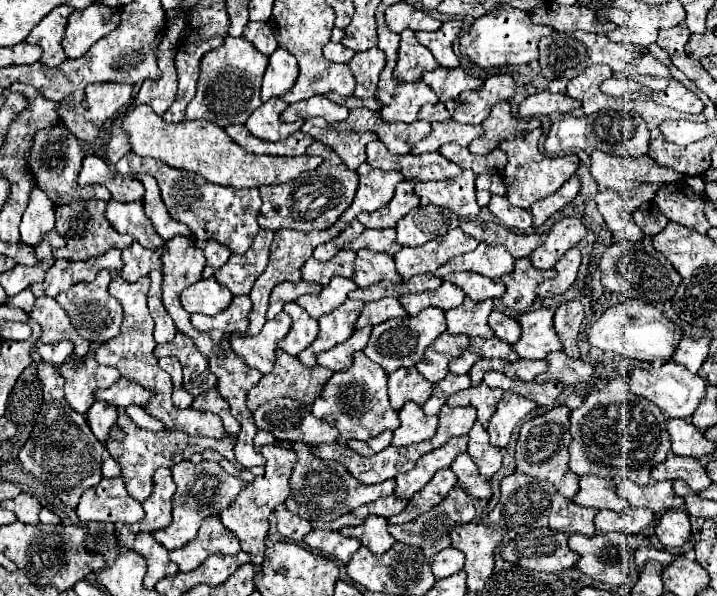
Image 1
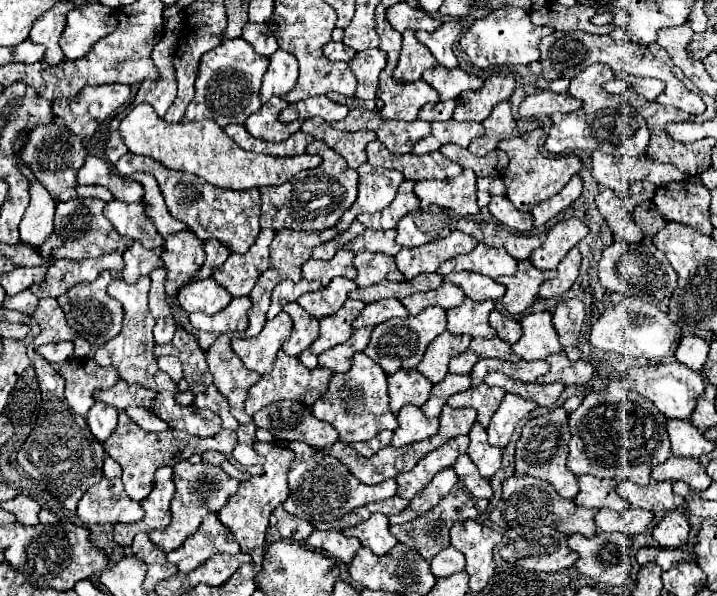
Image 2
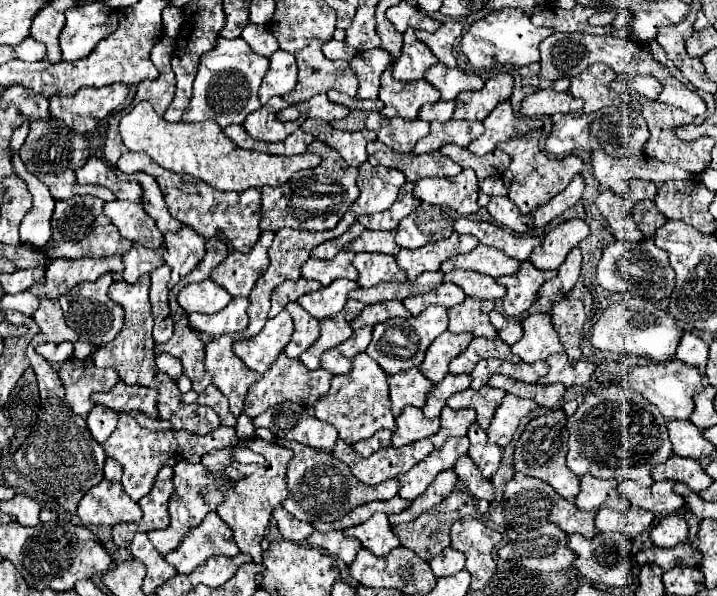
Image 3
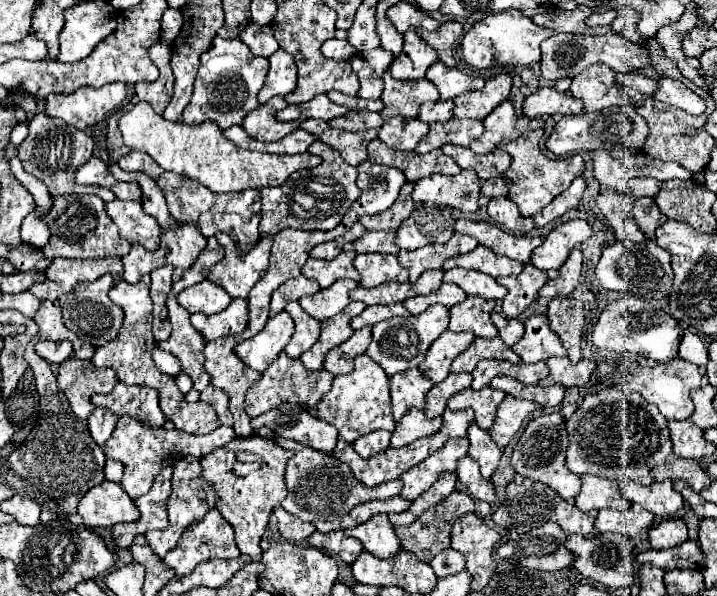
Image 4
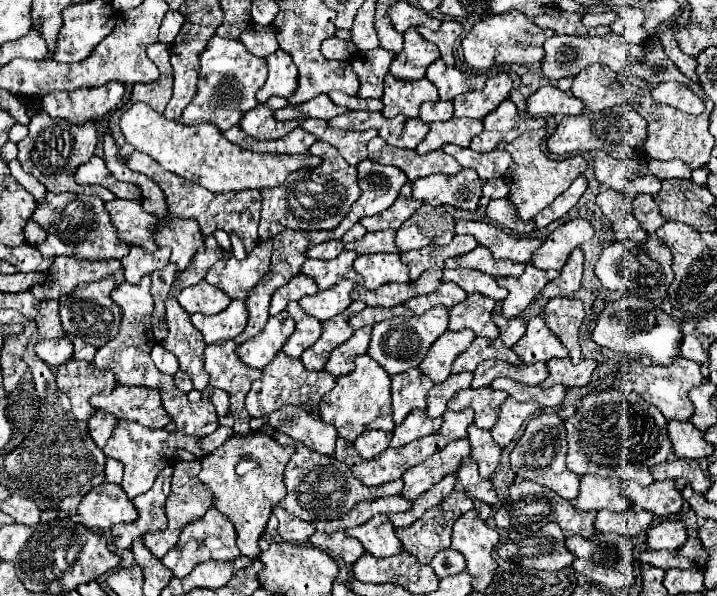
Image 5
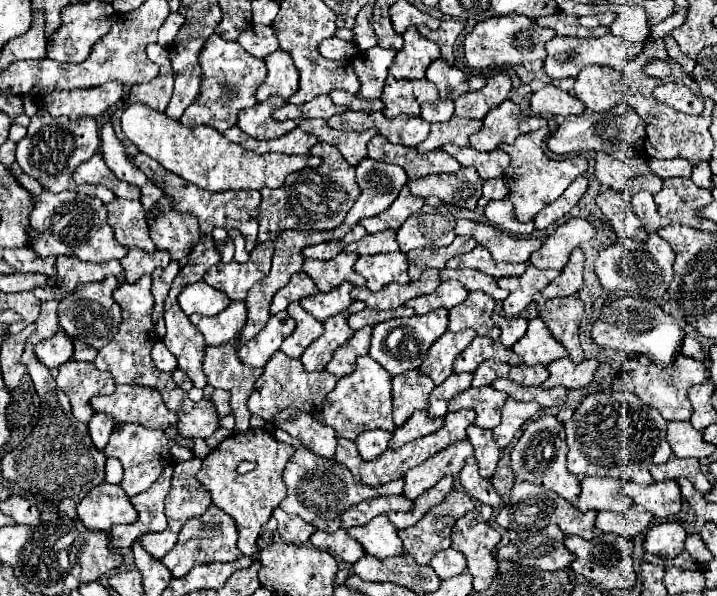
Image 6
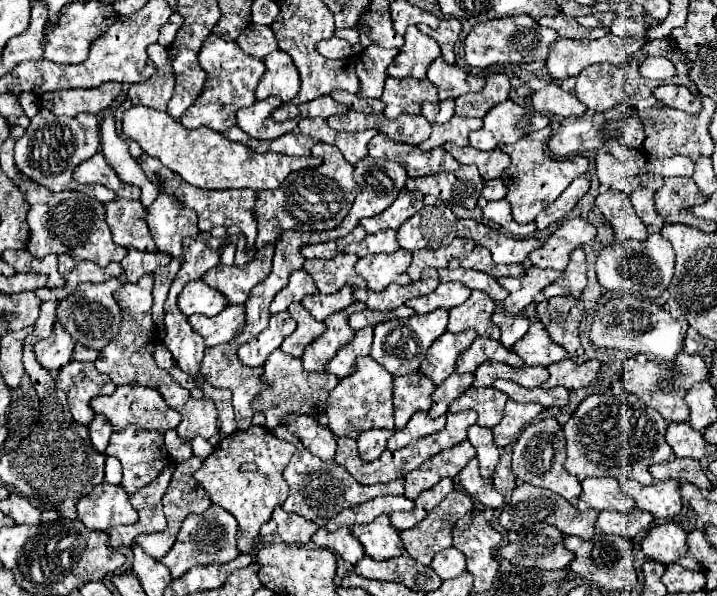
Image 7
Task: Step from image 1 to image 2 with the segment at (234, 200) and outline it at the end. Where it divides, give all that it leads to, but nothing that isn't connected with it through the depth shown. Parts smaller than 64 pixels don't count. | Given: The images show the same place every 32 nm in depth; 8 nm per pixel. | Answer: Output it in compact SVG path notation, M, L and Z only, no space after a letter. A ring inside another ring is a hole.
M132 152L124 154L116 162L116 170L122 176L134 174L134 172L152 174L156 178L160 190L162 190L164 202L166 202L168 212L172 214L172 218L184 222L200 240L216 238L222 244L226 244L232 252L244 254L254 244L254 240L260 232L258 218L260 218L260 204L262 202L260 202L258 188L252 188L252 190L216 188L216 186L208 184L206 180L200 180L200 176L170 170L170 168L162 166L160 162L148 158L148 156L138 156L138 154L132 154Z

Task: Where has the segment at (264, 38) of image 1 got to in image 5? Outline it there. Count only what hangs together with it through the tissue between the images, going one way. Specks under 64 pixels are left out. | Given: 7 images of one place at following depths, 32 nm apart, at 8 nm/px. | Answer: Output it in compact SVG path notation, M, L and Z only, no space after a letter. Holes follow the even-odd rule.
M250 24L242 34L240 42L248 48L250 54L266 58L272 52L278 50L278 42L274 36L274 30L270 26L260 26L260 24Z

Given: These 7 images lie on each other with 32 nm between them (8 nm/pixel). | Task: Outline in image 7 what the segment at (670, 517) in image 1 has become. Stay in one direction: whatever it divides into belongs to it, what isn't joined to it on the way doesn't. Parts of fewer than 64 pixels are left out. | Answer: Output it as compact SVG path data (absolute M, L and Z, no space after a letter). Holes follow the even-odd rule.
M674 522L656 526L642 540L642 552L656 562L670 564L688 552L686 532Z

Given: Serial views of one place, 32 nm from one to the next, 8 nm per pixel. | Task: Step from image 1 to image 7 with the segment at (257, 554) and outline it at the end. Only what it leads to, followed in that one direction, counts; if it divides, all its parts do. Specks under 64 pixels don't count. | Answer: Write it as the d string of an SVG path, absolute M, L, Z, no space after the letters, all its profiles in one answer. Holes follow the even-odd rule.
M250 426L244 432L234 432L226 436L214 452L202 462L194 478L206 488L212 502L230 512L238 522L238 550L252 552L254 540L260 532L260 526L266 524L272 516L272 510L280 506L288 496L288 484L282 478L290 456L294 454L294 444L278 440L264 426ZM254 462L258 468L254 472L240 472L240 464Z

